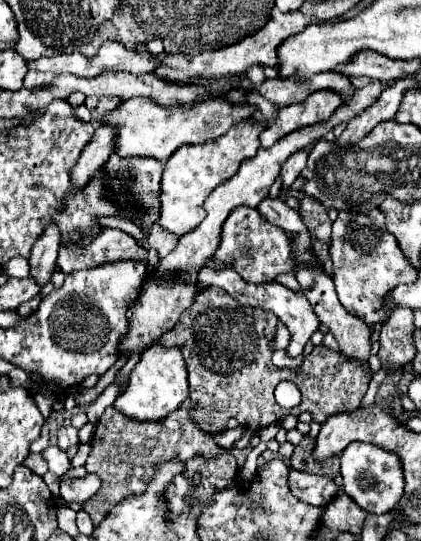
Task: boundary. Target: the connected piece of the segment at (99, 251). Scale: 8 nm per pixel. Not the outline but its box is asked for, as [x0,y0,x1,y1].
[58,229,158,273]

